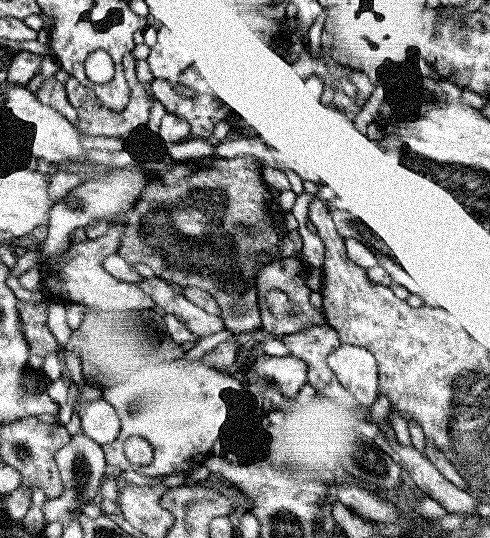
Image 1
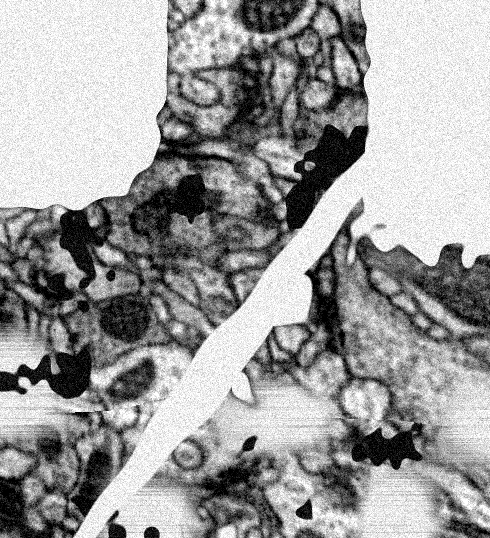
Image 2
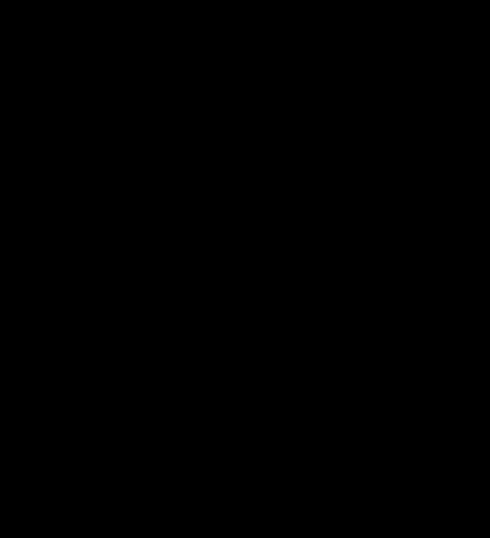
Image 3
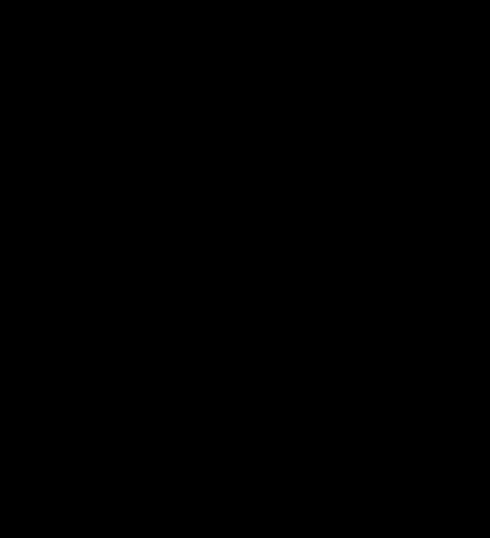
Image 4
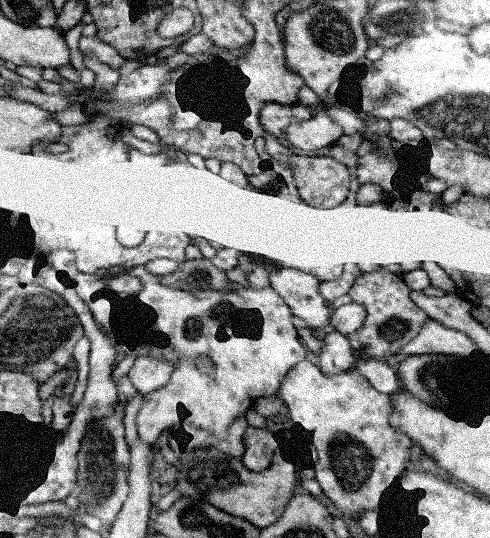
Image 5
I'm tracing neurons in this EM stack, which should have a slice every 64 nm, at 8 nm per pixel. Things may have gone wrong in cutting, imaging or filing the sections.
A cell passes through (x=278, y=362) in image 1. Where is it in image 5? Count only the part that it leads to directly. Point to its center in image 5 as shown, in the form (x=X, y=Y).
(x=348, y=318)

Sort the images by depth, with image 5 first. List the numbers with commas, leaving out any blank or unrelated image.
5, 2, 1

